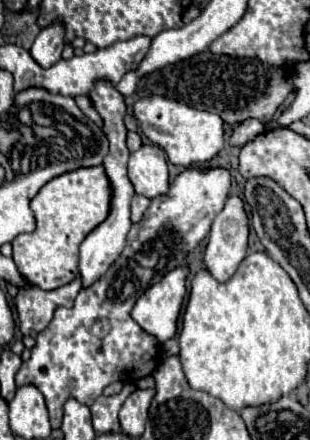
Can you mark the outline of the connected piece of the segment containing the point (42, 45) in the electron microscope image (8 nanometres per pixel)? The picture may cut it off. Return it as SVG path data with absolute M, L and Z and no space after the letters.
M53 21L51 25L39 31L29 53L41 67L51 67L55 61L61 59L63 45L65 45L65 27L61 21Z

